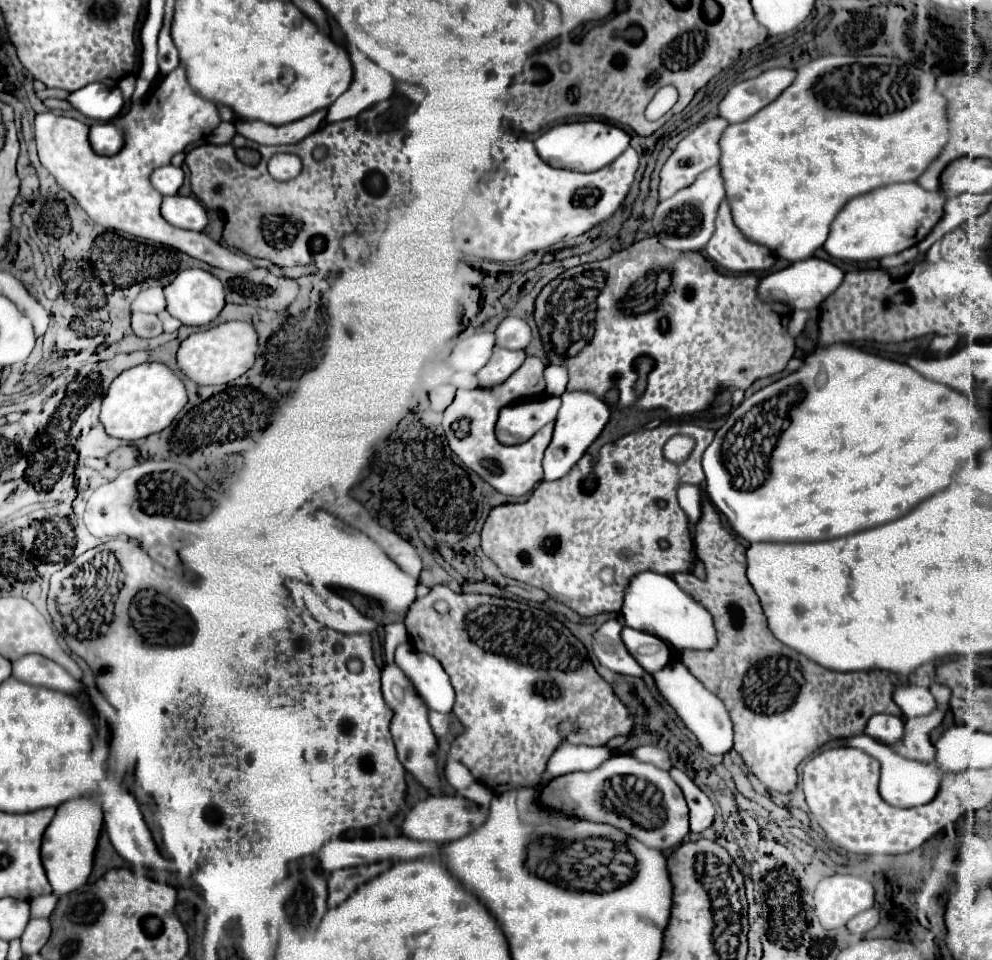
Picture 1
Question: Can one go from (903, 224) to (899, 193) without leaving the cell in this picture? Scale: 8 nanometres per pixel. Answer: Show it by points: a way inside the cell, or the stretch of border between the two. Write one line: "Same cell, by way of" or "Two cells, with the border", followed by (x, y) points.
Same cell, by way of (912, 209)

